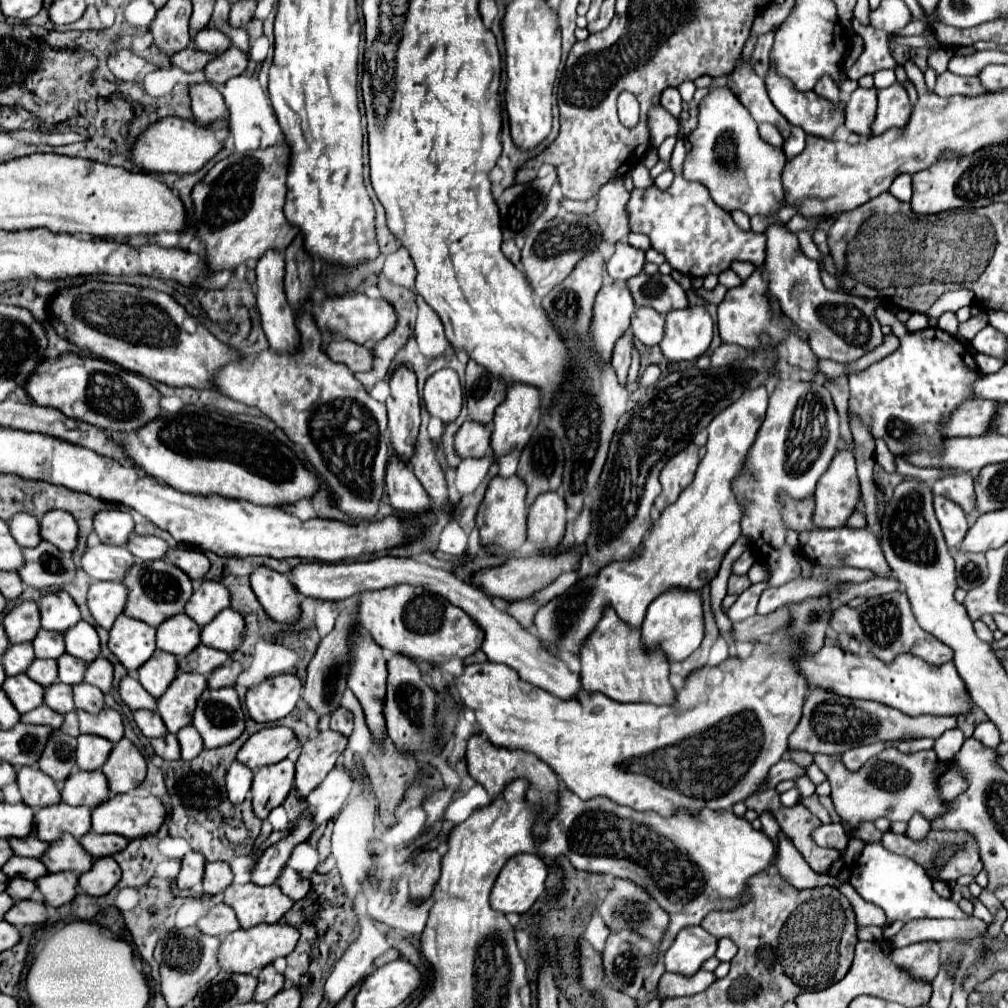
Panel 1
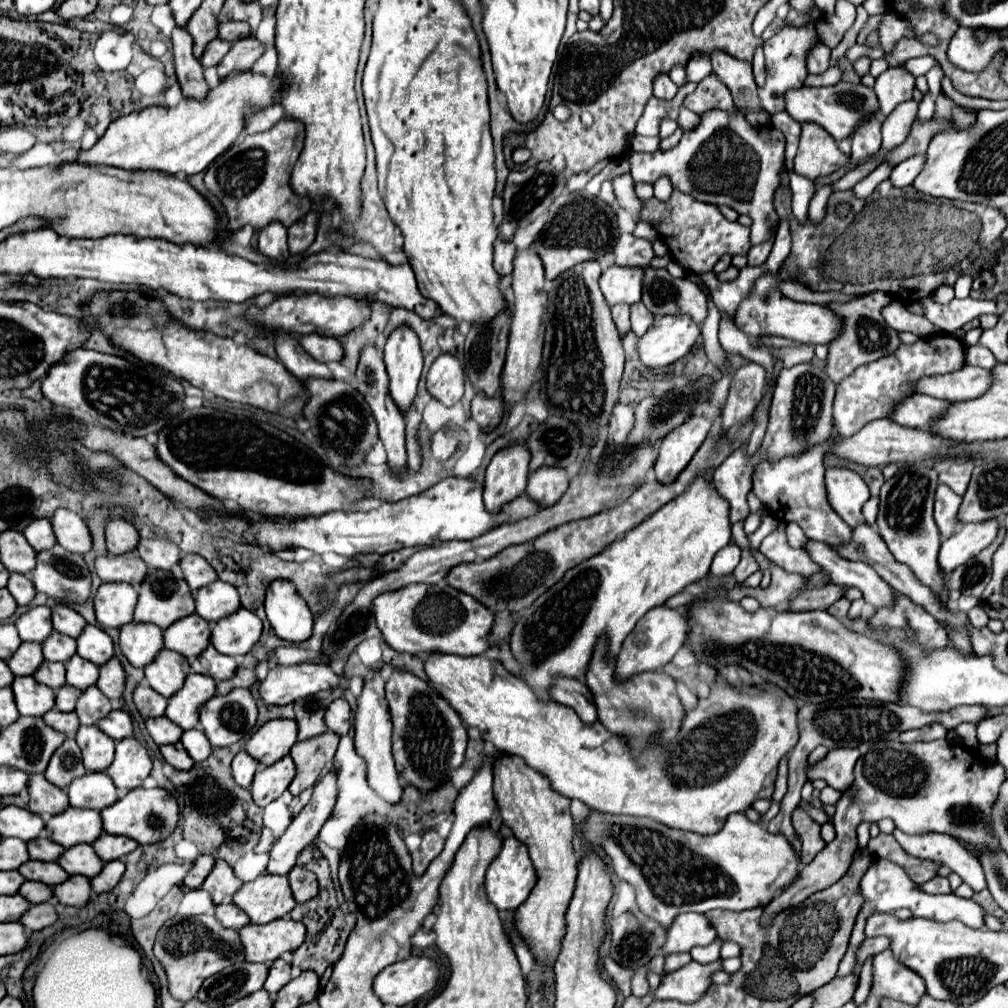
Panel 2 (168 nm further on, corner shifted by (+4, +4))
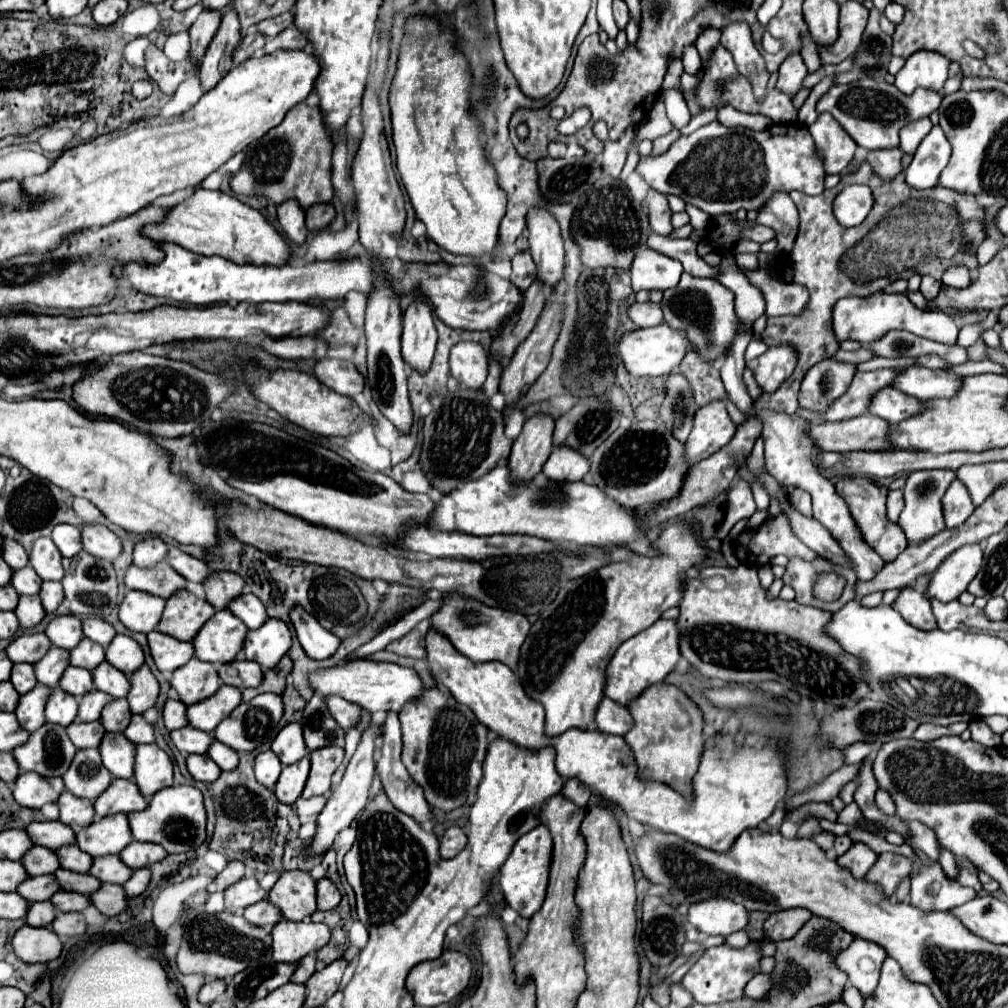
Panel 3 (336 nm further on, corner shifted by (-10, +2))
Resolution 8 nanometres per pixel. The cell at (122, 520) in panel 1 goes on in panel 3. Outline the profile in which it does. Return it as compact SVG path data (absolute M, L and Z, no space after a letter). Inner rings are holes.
M147 536L143 538L137 546L135 546L135 552L133 552L133 564L135 566L141 566L141 568L151 568L155 566L157 562L165 560L167 556L167 550L169 546L161 540L161 538L153 538L153 536Z

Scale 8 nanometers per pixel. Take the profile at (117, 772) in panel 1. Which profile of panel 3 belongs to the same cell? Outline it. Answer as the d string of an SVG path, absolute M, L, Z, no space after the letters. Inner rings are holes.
M157 744L137 746L135 782L147 800L161 788L173 786L173 762Z

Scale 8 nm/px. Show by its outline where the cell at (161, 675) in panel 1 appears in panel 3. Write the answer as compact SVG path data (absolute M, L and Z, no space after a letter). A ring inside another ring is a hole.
M193 658L185 666L173 672L171 686L177 690L179 700L191 706L213 696L221 684L219 684L219 674L213 664Z

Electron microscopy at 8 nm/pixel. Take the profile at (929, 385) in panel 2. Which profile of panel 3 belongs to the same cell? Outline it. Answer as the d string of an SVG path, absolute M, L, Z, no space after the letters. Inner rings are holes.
M911 366L895 376L893 388L919 398L921 402L933 398L951 398L959 390L961 378L945 370L931 370L925 366Z

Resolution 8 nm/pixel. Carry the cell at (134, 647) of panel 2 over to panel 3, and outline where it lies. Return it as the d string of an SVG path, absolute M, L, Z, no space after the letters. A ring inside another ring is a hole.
M159 630L149 632L147 638L149 638L151 656L163 674L177 670L179 666L185 666L195 656L193 642L181 642Z

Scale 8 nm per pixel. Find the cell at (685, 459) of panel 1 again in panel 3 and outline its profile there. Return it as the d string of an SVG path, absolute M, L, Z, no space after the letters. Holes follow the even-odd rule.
M713 400L713 402L701 406L695 414L693 432L691 432L689 440L685 442L687 462L697 464L705 458L709 458L711 454L715 454L717 450L721 450L733 438L735 430L737 430L737 426L729 418L729 414L725 410L725 402Z

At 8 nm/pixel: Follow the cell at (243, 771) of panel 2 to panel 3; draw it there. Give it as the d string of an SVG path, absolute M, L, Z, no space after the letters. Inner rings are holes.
M271 750L261 752L261 754L255 758L255 776L257 776L257 780L259 780L263 786L267 786L267 788L273 788L273 786L275 786L279 774L281 774L281 768L283 768L283 766L281 766L279 758L277 758Z

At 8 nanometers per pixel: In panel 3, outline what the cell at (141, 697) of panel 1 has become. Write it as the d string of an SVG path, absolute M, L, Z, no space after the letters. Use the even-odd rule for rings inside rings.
M167 700L165 708L163 708L163 720L165 720L165 726L169 732L185 728L189 724L187 722L187 706L179 700Z

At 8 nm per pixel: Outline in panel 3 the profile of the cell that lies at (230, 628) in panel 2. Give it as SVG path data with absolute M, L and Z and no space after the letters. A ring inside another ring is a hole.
M269 618L259 630L251 630L245 640L245 658L261 664L263 670L271 670L291 648L291 628L283 620Z

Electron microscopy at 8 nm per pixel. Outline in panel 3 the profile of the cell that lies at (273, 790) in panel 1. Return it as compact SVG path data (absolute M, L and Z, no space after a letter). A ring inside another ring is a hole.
M309 756L301 758L295 764L285 766L277 784L275 784L277 800L283 804L293 804L303 792L303 786L307 782L307 774L309 774Z

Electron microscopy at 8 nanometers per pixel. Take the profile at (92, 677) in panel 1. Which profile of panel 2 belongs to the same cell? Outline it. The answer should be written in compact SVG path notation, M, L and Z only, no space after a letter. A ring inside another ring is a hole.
M111 658L109 662L99 666L99 680L97 680L97 688L111 700L121 698L123 694L123 686L125 686L125 672L119 664L117 658Z

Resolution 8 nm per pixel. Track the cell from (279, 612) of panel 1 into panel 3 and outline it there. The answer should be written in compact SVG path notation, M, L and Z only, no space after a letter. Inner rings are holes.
M303 608L291 610L291 622L293 622L297 638L309 658L327 660L337 652L341 640L337 636L333 636L331 632L327 632L311 614L303 612Z

